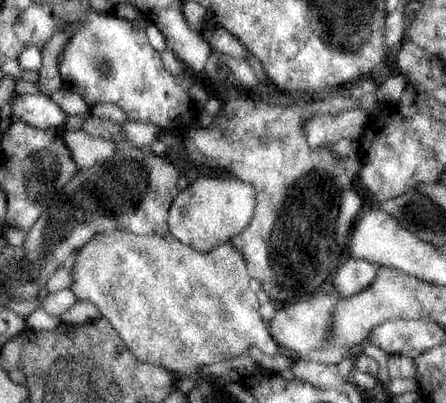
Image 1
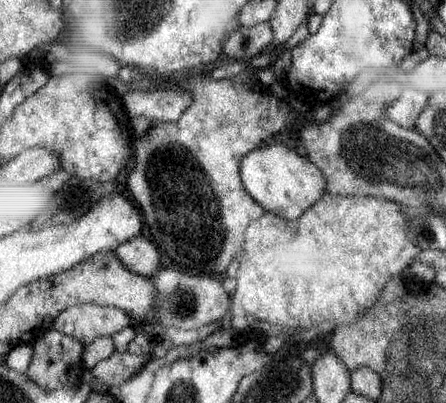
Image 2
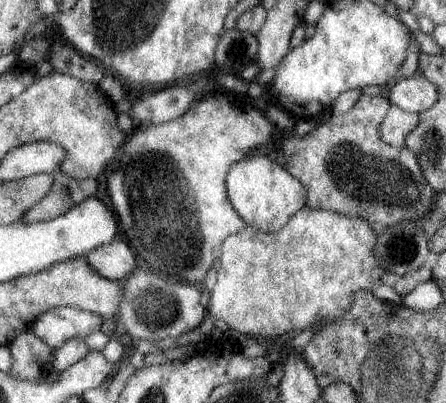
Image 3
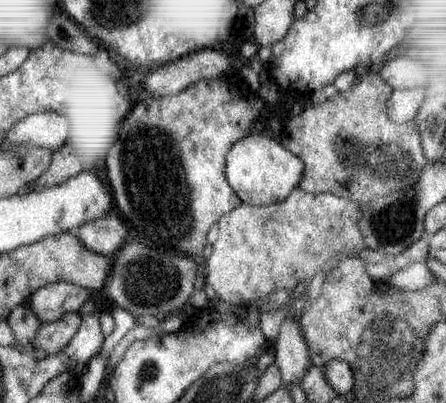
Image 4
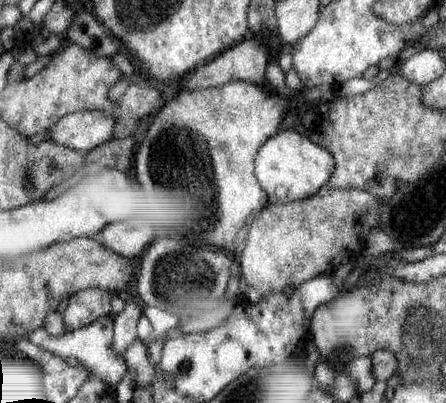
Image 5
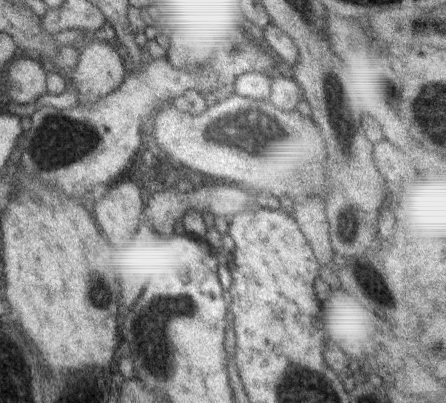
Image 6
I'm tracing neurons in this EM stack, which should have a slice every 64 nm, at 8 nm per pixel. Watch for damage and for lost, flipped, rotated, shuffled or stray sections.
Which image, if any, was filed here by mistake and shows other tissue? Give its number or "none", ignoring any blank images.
6

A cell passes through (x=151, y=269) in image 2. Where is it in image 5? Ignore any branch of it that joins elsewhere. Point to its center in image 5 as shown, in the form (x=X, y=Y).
(x=131, y=238)

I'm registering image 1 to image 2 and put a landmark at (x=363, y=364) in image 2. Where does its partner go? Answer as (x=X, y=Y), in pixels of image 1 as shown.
(x=143, y=399)

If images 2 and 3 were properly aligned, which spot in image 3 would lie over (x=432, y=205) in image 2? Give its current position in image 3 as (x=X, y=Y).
(x=414, y=225)

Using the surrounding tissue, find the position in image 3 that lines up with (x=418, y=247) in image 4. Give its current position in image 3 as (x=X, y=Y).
(x=421, y=268)

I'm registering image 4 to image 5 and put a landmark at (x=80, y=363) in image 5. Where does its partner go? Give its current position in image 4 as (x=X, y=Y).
(x=44, y=360)

